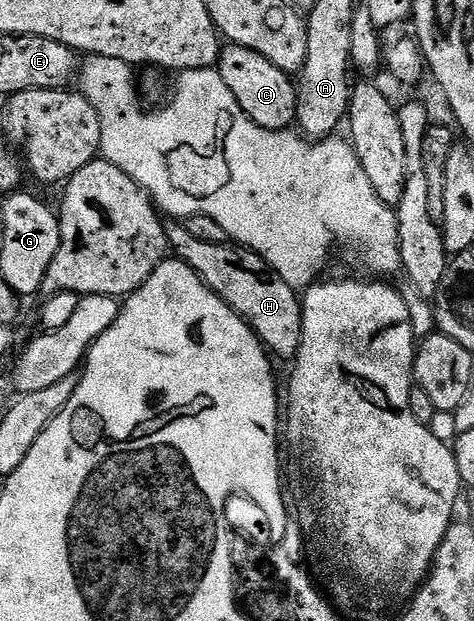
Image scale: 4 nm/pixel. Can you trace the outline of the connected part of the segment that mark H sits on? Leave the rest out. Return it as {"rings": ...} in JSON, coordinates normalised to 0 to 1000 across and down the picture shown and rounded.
{"rings":[[[386,359],[352,362],[354,398],[373,419],[392,422],[422,444],[422,456],[464,483],[475,483],[527,527],[540,541],[582,572],[605,583],[622,581],[637,557],[641,491],[627,465],[603,461],[595,448],[540,406],[525,406],[487,390],[454,393],[407,383]]]}

